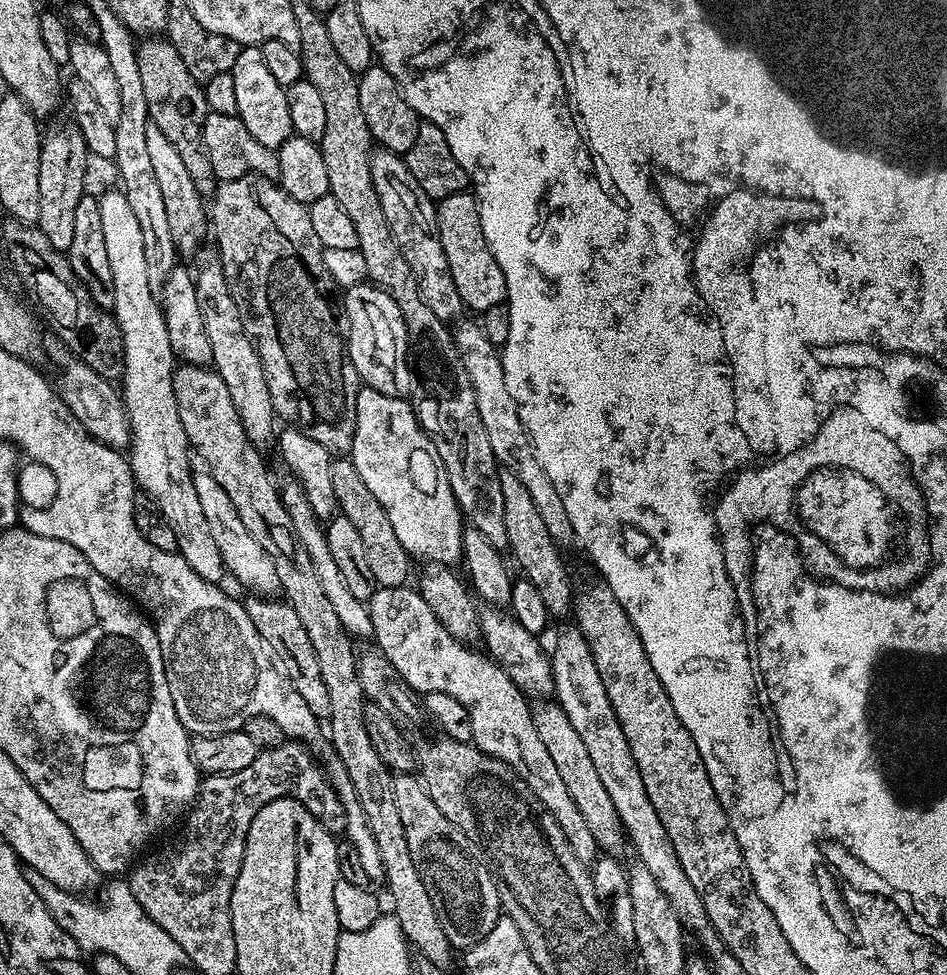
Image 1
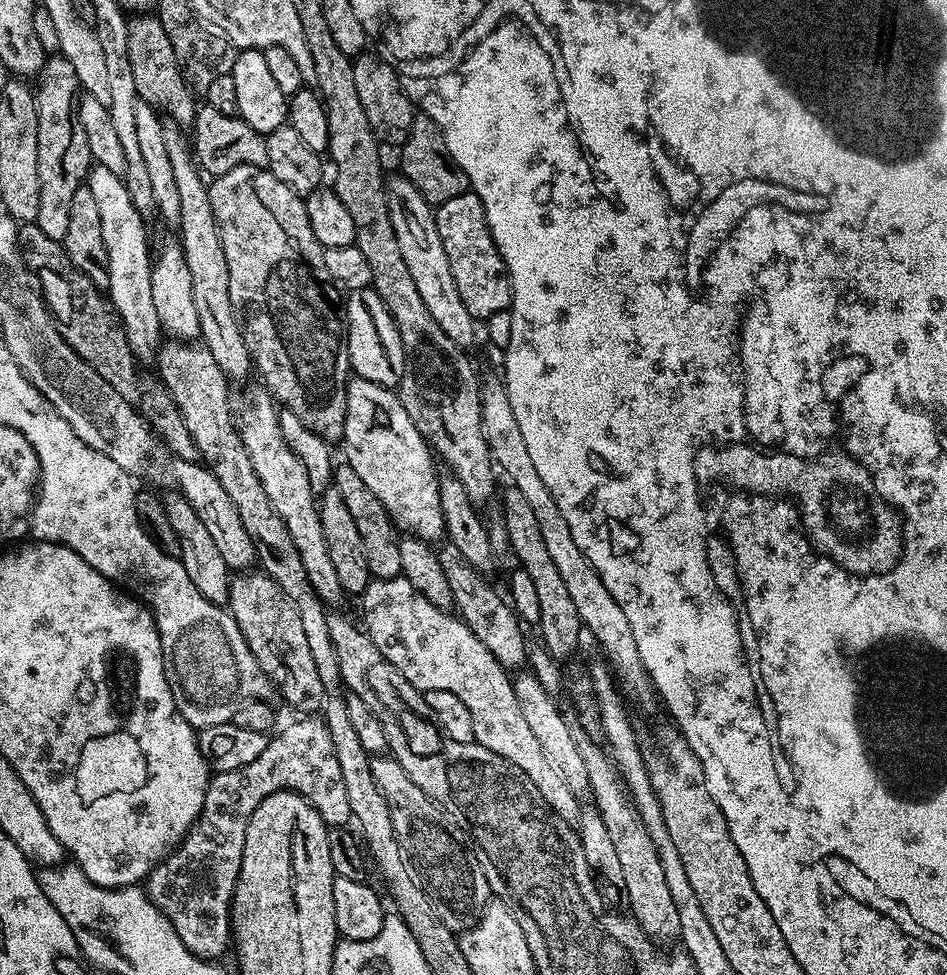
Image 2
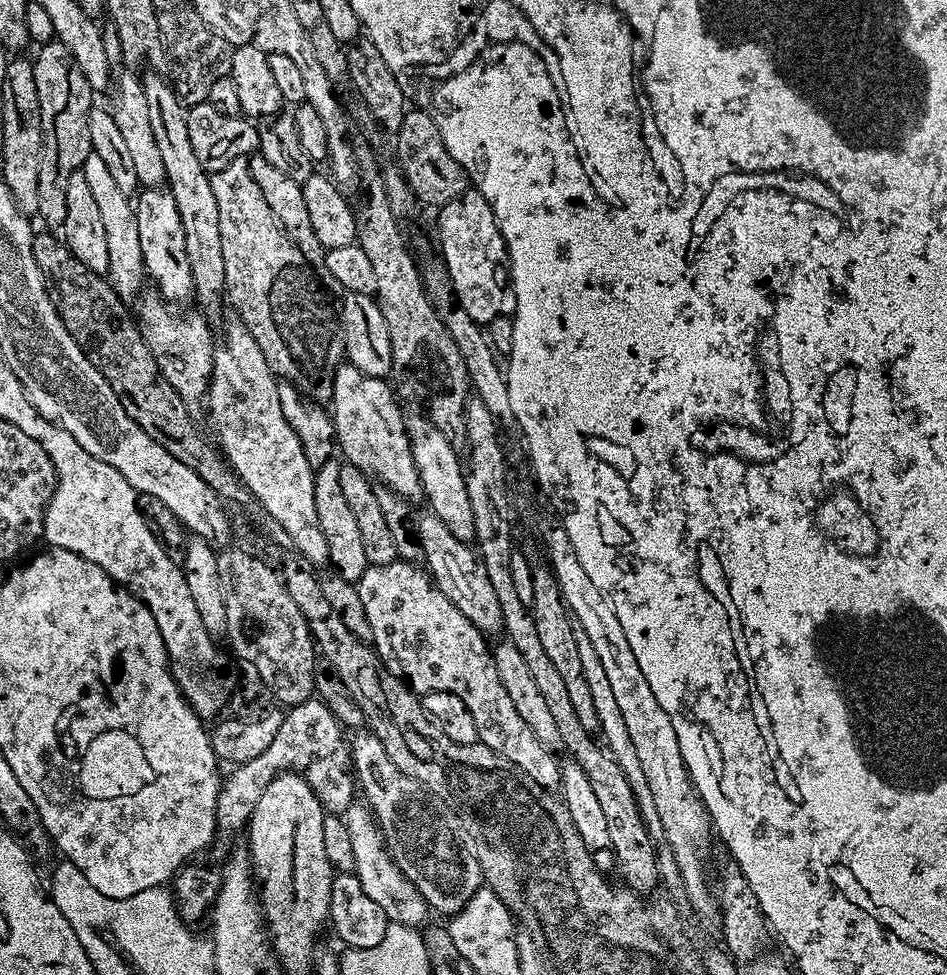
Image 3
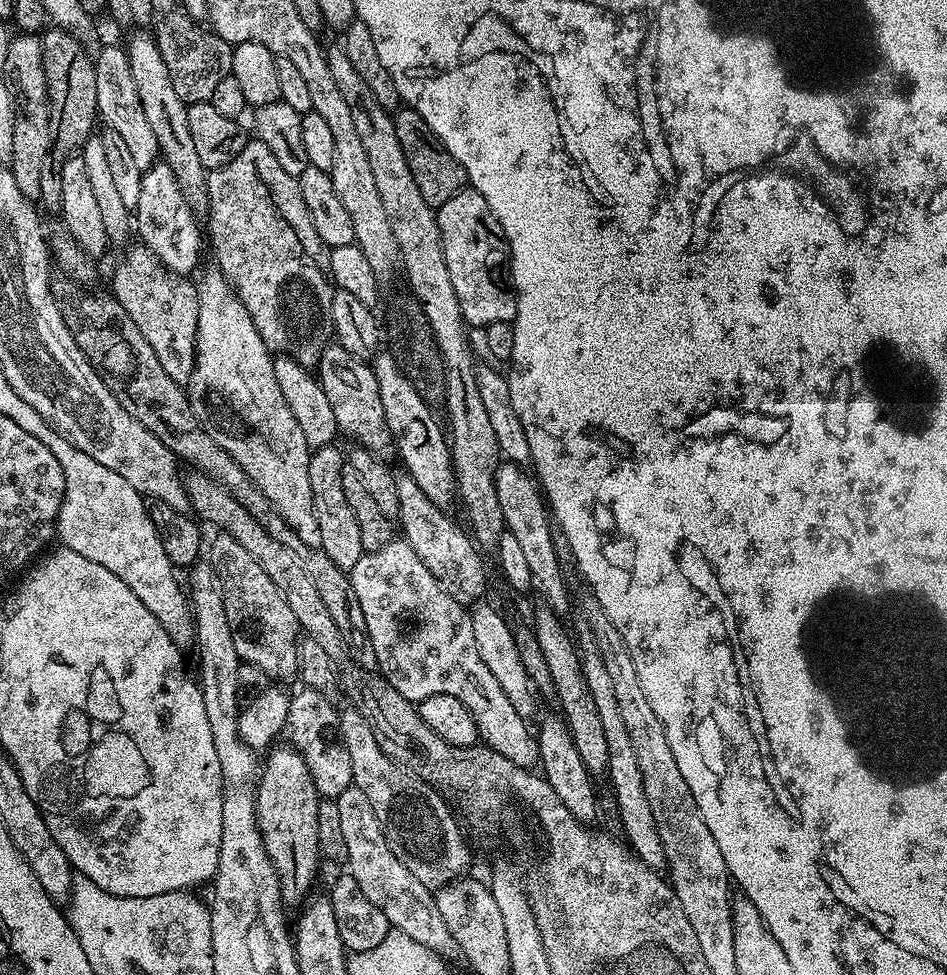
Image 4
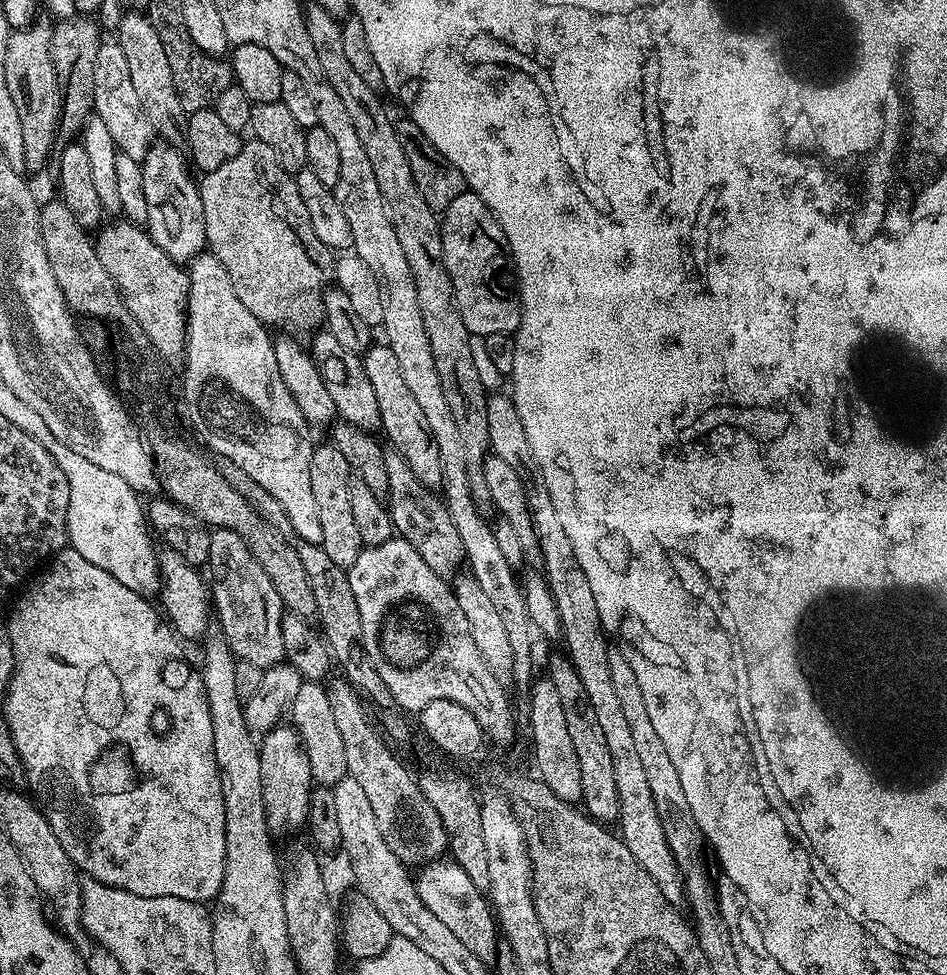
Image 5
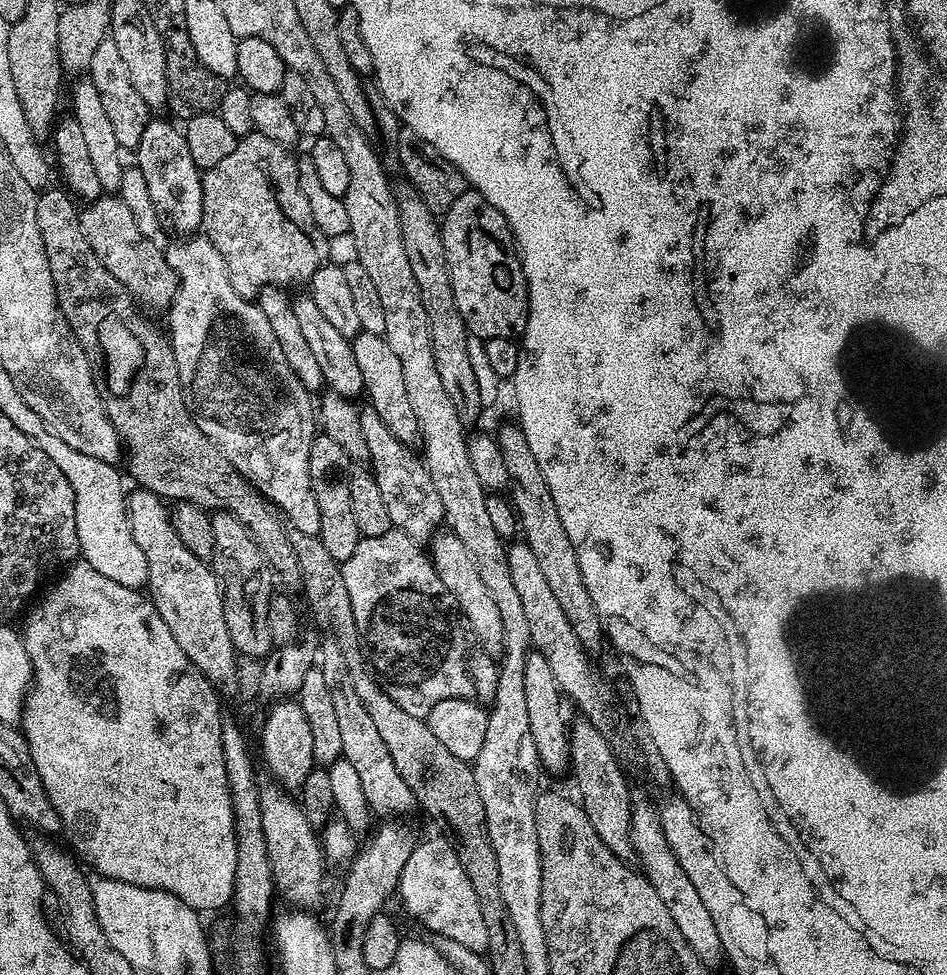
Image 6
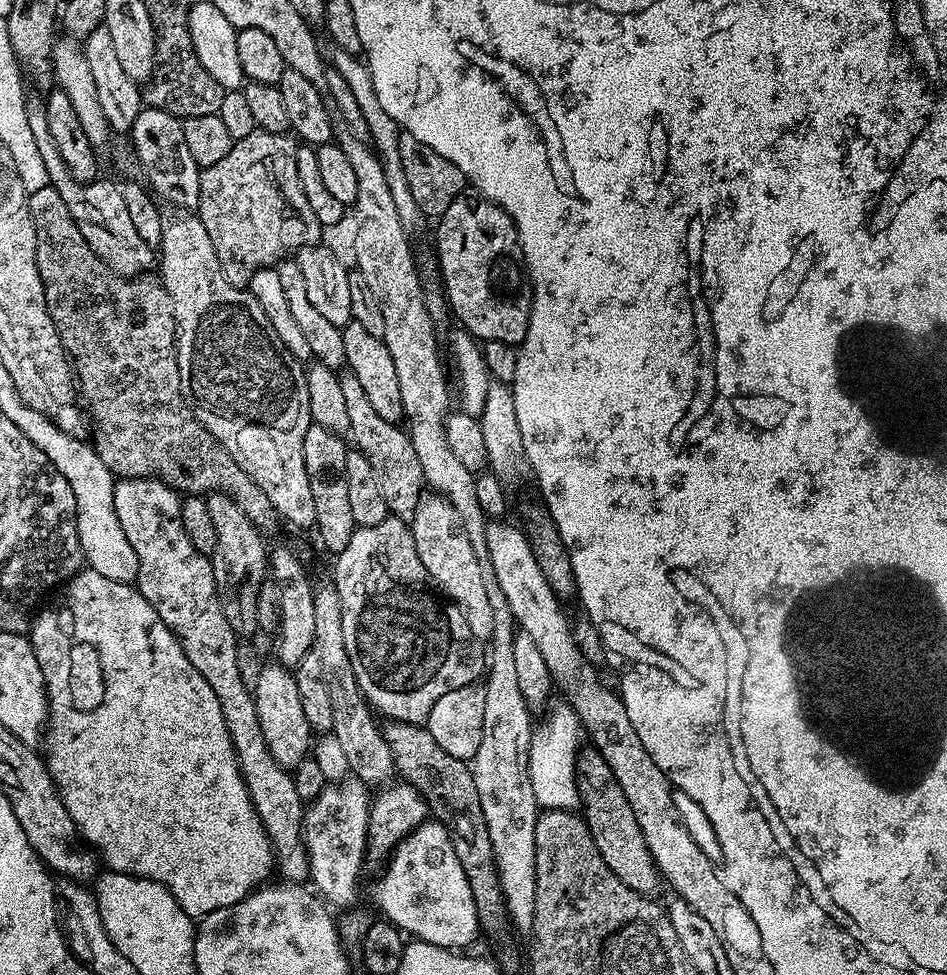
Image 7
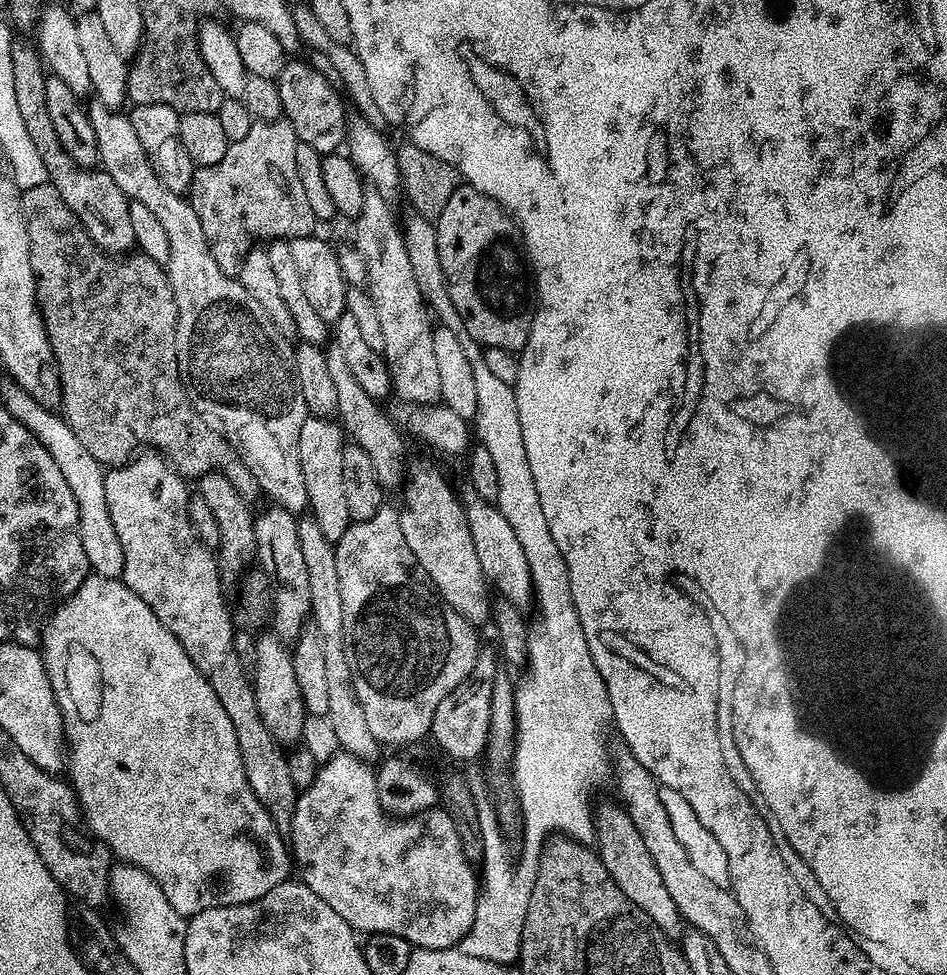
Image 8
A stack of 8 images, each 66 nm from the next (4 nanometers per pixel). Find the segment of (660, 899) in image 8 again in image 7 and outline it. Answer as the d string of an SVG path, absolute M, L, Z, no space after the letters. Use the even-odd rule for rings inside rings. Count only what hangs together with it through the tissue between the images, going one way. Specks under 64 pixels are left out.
M595 746L585 747L576 757L576 789L580 795L579 807L584 808L582 819L594 838L594 846L598 846L598 854L602 854L602 862L606 862L608 869L618 874L618 880L630 886L630 890L651 897L652 891L662 884L662 875L650 854L650 846L646 846L642 826L638 826L638 818L634 818L634 809L626 802L618 778L614 778L614 770L606 766L606 758L602 758Z

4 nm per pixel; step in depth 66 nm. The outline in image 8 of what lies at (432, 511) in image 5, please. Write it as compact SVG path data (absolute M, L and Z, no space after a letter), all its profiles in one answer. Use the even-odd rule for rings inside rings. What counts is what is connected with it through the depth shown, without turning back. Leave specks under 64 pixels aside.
M332 342L327 345L325 351L327 369L330 370L331 381L334 382L338 397L337 415L338 423L344 430L345 437L350 438L351 443L362 446L366 455L370 457L370 463L374 465L378 473L378 482L386 490L399 489L406 479L406 463L408 448L404 445L405 433L396 427L395 421L387 411L383 412L381 401L370 398L366 390L354 378L350 371L350 365L346 362L342 350Z

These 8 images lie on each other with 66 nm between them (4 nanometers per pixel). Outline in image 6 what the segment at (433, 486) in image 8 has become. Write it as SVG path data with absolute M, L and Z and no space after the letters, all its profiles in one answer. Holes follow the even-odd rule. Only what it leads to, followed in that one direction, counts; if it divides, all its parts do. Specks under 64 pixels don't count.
M440 530L431 537L430 559L438 578L442 578L442 586L450 590L456 599L456 606L464 615L464 622L468 625L473 636L480 641L480 647L489 654L499 653L502 649L502 618L499 615L498 605L482 583L478 575L478 566L474 558L470 558L470 550L458 542L458 538L450 530Z

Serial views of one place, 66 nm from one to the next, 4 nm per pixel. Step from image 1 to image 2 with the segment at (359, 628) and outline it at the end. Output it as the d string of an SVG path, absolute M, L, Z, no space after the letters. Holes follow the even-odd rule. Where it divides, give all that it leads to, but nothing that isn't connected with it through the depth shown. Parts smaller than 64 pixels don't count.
M259 391L253 394L252 401L241 412L239 409L235 413L236 429L246 446L246 454L250 454L250 462L254 462L254 474L258 474L262 490L266 490L266 498L270 498L270 506L274 506L278 518L286 522L286 530L290 530L290 538L294 538L294 547L298 549L316 596L325 605L340 604L346 599L346 593L342 582L338 582L338 573L334 571L330 549L326 546L326 534L322 534L317 493L310 490L306 466L298 462L298 454L294 454L294 450L290 450L284 441L277 405L267 391Z

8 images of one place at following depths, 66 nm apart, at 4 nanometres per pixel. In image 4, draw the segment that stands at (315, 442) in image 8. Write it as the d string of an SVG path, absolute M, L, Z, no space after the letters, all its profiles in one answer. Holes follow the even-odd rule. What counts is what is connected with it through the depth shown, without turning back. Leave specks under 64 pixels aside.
M335 443L327 444L315 449L309 455L308 469L310 470L310 494L312 495L312 505L314 506L314 518L318 518L318 530L322 533L320 551L334 562L334 566L341 568L343 572L351 573L354 566L358 566L358 558L364 556L365 550L362 546L362 537L358 534L358 522L354 519L354 510L350 510L350 502L346 502L346 494L342 491L342 470L346 463L346 456L336 449Z

